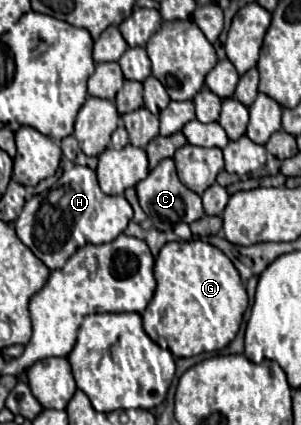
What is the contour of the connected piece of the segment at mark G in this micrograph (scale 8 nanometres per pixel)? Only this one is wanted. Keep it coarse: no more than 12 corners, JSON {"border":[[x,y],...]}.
{"border":[[163,245],[147,335],[175,357],[219,351],[249,305],[231,259]]}

